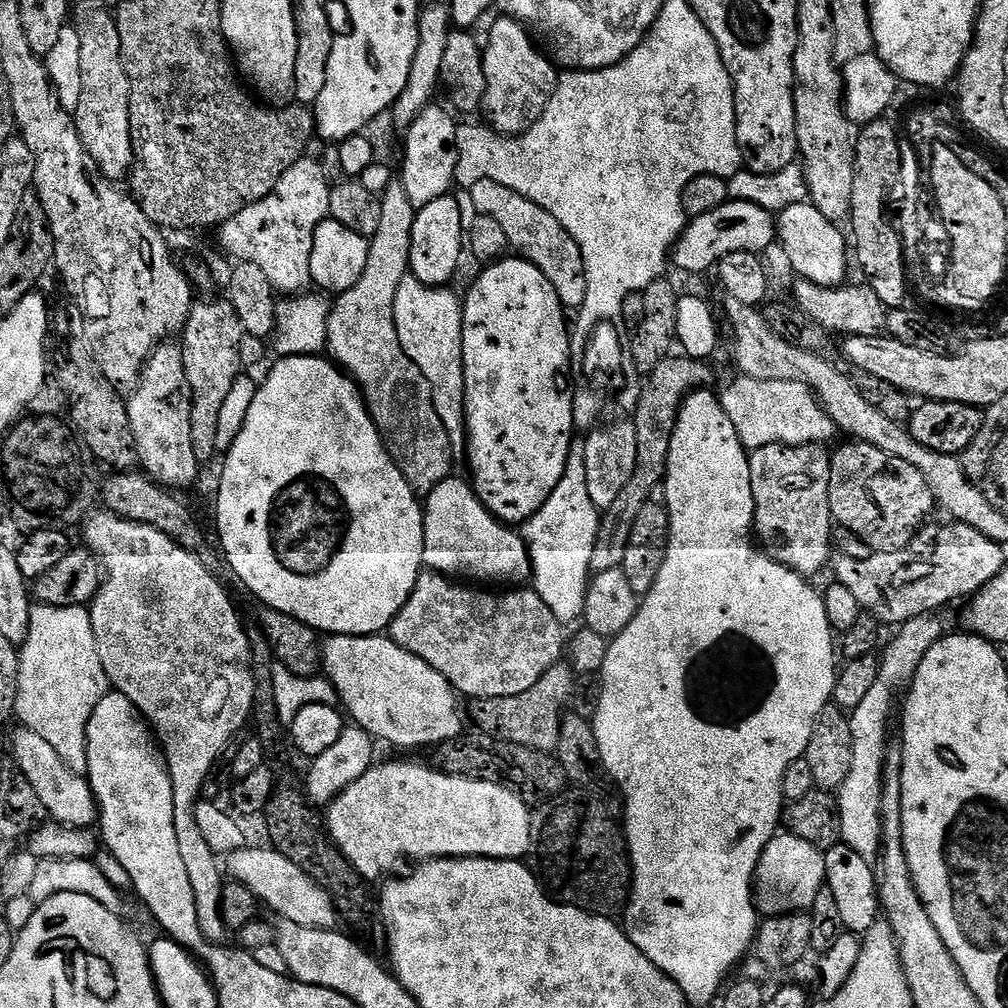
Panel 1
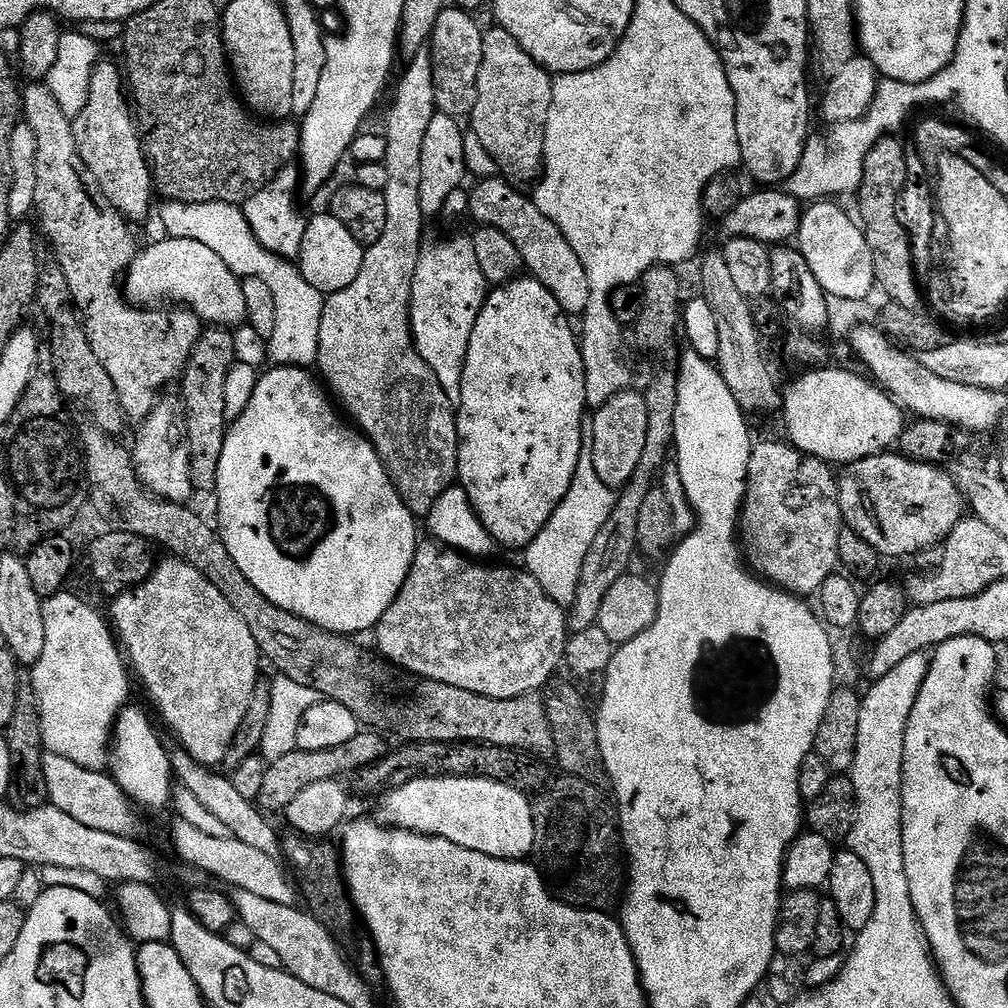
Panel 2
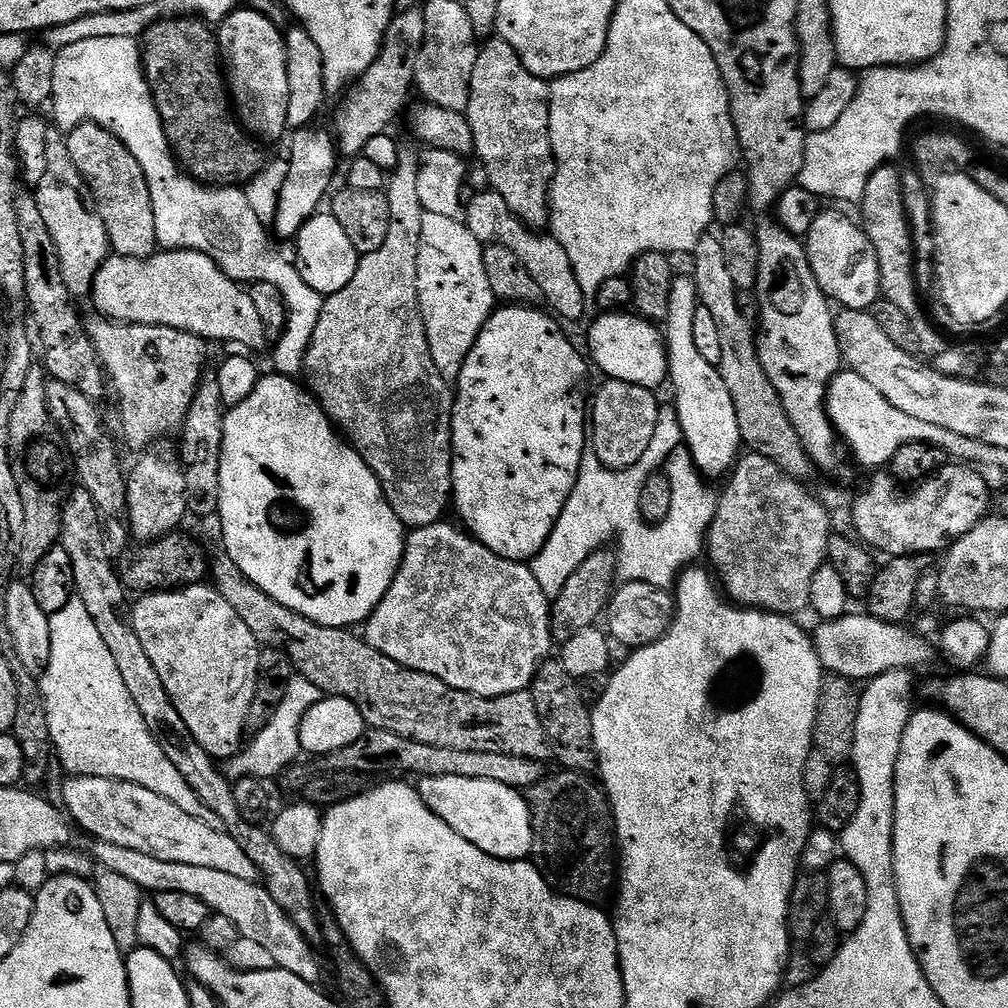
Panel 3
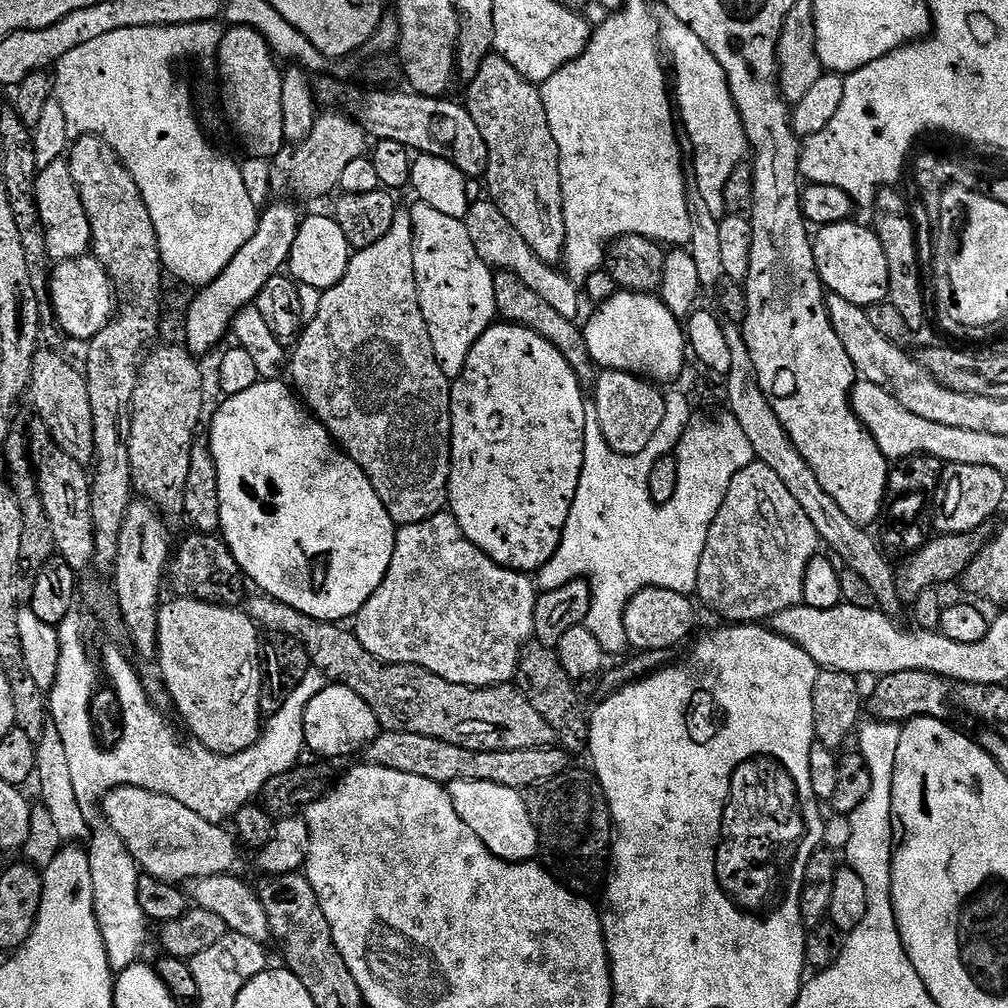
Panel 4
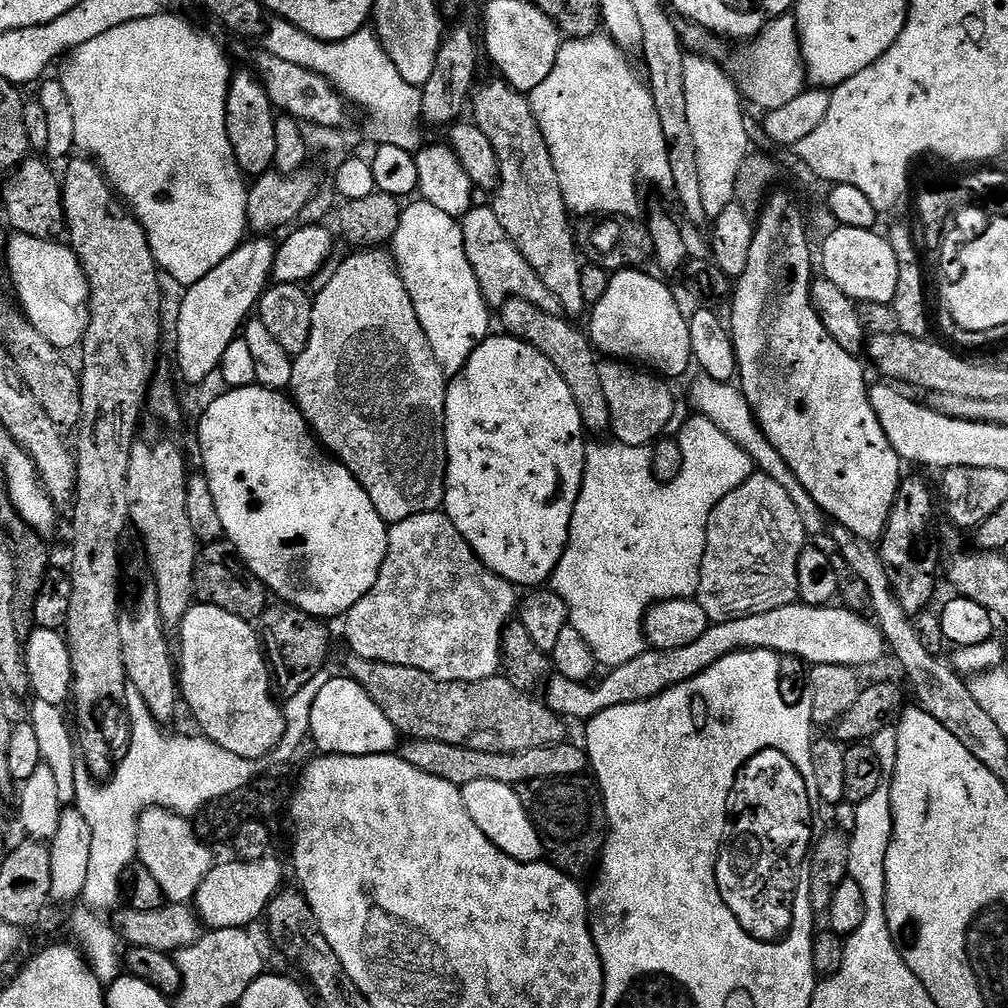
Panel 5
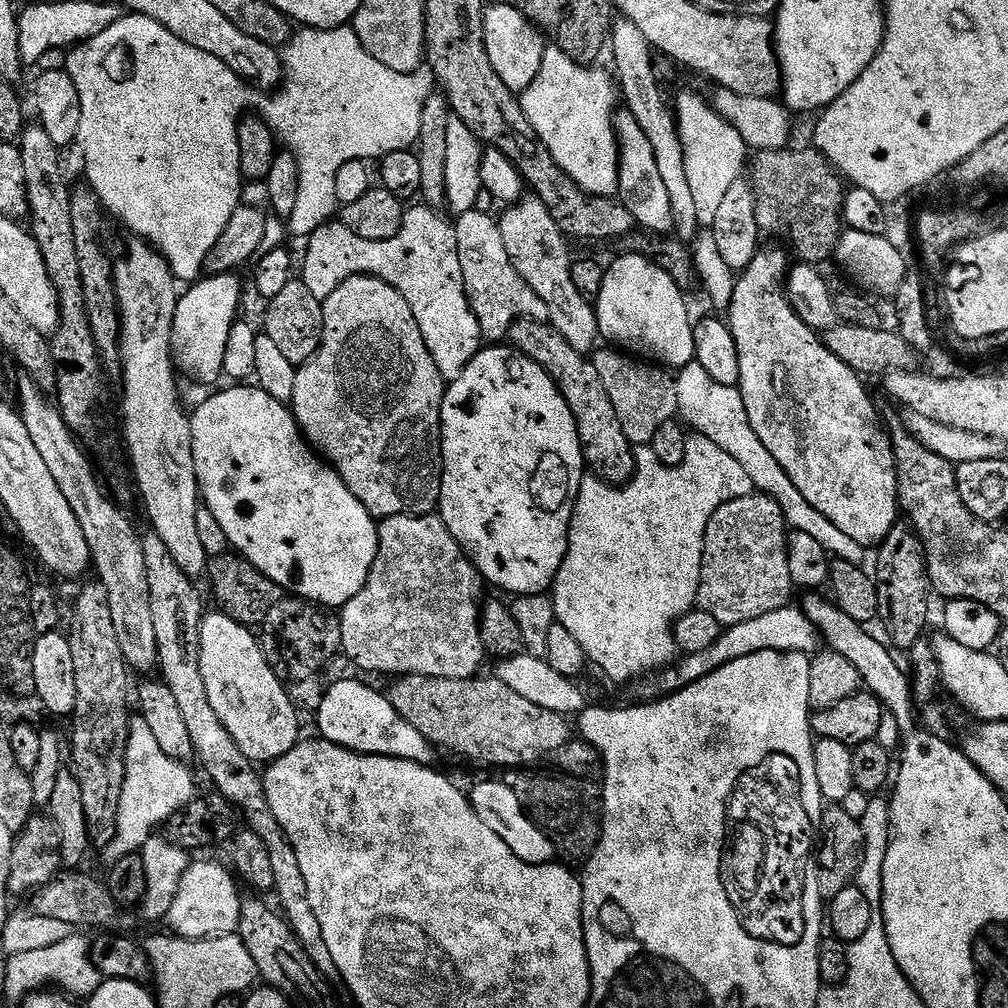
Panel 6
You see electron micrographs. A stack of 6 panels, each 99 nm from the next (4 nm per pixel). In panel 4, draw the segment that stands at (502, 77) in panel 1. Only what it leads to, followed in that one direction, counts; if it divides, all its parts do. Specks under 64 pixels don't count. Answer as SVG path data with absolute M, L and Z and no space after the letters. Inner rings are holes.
M490 55L473 80L467 81L466 107L488 151L486 196L502 210L506 222L522 234L526 246L542 262L559 265L564 259L566 222L560 181L558 142L550 134L546 106L539 87L532 84L506 58Z

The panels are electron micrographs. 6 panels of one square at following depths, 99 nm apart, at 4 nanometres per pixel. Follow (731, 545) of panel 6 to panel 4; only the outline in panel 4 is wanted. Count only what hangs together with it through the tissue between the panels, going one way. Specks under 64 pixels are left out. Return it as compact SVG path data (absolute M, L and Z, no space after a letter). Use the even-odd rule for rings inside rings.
M754 462L750 466L746 466L746 470L734 474L730 490L722 502L722 510L718 510L718 514L710 526L710 534L706 538L706 550L702 550L702 562L698 562L698 586L695 595L700 596L701 605L704 603L710 611L717 612L724 619L721 621L732 624L771 621L774 614L782 614L782 610L790 610L804 603L802 586L806 586L806 566L810 566L810 558L817 556L821 548L820 535L818 530L814 530L814 522L810 522L810 518L806 518L806 510L802 510L802 506L798 506L798 501L790 495L790 490L786 490L782 478L778 478L778 474L774 474L774 470L770 470L770 466Z

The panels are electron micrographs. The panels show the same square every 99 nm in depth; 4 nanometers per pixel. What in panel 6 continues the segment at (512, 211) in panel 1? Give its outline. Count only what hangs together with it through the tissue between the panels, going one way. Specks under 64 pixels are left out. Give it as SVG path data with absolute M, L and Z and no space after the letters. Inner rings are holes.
M476 211L462 212L455 217L454 227L458 238L458 262L462 262L462 278L466 286L466 298L478 318L481 337L488 342L507 341L510 326L519 320L548 323L546 302L522 282L522 274L514 270L510 254L506 254L506 242L502 242L502 230L495 215Z

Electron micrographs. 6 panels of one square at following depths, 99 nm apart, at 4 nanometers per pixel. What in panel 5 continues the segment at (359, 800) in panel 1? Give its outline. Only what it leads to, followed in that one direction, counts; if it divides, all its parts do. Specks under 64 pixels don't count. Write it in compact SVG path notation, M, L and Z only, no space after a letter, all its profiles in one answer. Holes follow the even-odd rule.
M470 782L460 788L462 802L474 818L474 826L498 846L511 860L517 860L523 864L537 863L545 855L546 844L536 827L532 825L532 819L524 813L524 807L520 801L519 791L511 784L502 782Z

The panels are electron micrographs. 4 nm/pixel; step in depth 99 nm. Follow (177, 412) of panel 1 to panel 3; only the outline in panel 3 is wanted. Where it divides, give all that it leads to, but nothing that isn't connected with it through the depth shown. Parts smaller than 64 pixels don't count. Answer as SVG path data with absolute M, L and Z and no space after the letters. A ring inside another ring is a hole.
M148 450L136 465L132 472L127 473L128 482L128 507L126 517L132 527L133 541L141 545L150 544L153 540L160 540L164 536L170 536L181 527L184 516L189 515L188 495L186 494L186 478L184 469L175 455L168 452L156 452L160 450Z

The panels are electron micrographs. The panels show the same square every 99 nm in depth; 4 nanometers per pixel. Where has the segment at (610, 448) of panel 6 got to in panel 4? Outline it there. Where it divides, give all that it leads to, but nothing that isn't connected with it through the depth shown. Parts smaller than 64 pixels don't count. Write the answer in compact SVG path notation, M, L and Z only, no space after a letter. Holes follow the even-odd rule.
M501 271L495 273L494 302L496 303L496 315L501 321L517 324L542 334L542 338L546 338L546 342L550 342L550 346L554 346L558 354L562 354L562 358L570 362L581 385L588 386L595 381L598 369L596 363L590 358L590 350L586 350L586 338L581 325L570 318L562 318L562 314L558 314L558 310L553 310L550 302L545 302L540 295L534 294L534 290L530 290L530 286L526 286L526 282L518 278L518 274Z

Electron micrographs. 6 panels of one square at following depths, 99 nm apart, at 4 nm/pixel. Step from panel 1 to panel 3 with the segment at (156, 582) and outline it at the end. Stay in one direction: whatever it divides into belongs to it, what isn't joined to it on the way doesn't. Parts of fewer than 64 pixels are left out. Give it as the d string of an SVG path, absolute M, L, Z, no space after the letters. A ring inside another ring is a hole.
M207 583L189 584L187 588L179 590L161 590L144 594L137 600L140 601L137 604L135 601L130 608L130 619L134 626L134 634L138 634L138 642L142 642L150 662L154 662L154 670L158 670L158 678L162 678L162 686L166 686L166 694L170 694L170 702L174 702L174 710L178 710L178 714L182 714L182 722L186 722L186 726L190 726L190 734L194 734L197 742L213 758L220 762L223 762L223 760L224 762L231 761L232 757L241 751L242 745L245 743L244 727L248 724L248 715L251 717L254 712L258 681L262 676L262 660L260 664L262 645L256 641L254 634L250 634L250 626L246 626L246 622L242 622L242 618L238 618L238 613L230 607L230 602L226 602L226 598L222 598L222 594Z

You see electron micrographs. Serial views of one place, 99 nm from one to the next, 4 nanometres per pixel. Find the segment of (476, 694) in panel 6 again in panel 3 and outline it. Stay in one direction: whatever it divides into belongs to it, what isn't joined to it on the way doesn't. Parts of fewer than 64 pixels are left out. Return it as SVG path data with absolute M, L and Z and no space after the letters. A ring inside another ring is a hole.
M220 550L210 560L210 580L216 591L230 602L242 622L250 626L250 634L265 649L284 648L283 655L291 660L292 667L299 675L304 676L324 696L346 698L358 706L365 725L378 730L390 730L390 734L398 734L402 738L410 738L414 742L426 742L426 746L446 746L446 750L482 750L486 754L514 754L518 758L530 758L541 762L553 759L552 744L548 741L546 730L542 726L542 718L538 714L538 706L534 706L531 691L511 692L505 696L475 696L462 690L454 690L454 686L446 686L438 678L430 674L422 674L418 670L410 670L394 658L386 658L374 646L370 646L363 635L346 628L322 626L286 606L282 602L274 602L250 578L238 570L234 558Z

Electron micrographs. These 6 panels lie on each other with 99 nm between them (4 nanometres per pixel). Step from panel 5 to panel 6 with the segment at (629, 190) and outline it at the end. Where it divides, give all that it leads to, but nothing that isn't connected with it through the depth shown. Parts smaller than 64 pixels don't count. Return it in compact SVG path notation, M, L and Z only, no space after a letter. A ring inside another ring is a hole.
M555 46L544 49L542 58L542 70L538 70L538 78L530 82L530 86L520 96L520 105L530 118L530 126L538 134L538 138L548 148L548 153L562 166L565 174L584 192L591 196L615 197L619 193L618 166L620 165L620 146L616 142L616 125L614 117L618 111L618 88L613 77L604 72L592 72L591 67L576 64L574 58L570 58Z

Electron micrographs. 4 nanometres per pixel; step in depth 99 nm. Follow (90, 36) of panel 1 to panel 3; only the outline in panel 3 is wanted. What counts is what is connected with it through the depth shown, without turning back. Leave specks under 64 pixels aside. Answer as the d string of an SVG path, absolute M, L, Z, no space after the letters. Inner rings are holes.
M91 122L79 124L67 133L66 143L70 158L74 158L74 166L78 166L82 178L88 183L92 201L106 226L111 251L118 256L139 260L156 255L158 237L154 226L154 202L150 202L150 186L146 174L142 174L142 166L138 166L138 158L126 150L117 136Z

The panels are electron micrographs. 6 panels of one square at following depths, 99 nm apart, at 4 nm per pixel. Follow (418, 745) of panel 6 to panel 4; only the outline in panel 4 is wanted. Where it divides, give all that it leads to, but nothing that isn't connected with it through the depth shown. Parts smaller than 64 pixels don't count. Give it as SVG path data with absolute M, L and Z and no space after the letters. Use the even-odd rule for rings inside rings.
M329 683L306 706L304 742L307 751L309 753L317 752L320 758L328 758L324 756L352 756L355 752L356 755L363 753L380 731L380 724L374 718L374 710L370 710L370 706L366 706L366 702L362 702L362 698L358 698L358 694L354 694L354 690L341 684Z

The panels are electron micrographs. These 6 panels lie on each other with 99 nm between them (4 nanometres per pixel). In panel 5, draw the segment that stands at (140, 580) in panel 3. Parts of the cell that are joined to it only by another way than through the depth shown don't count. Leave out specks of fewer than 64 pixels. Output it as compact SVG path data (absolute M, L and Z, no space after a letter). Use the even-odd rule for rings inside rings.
M205 544L196 557L196 600L201 604L218 606L226 614L234 614L249 622L259 621L270 607L270 593L244 561L236 555L231 544Z

